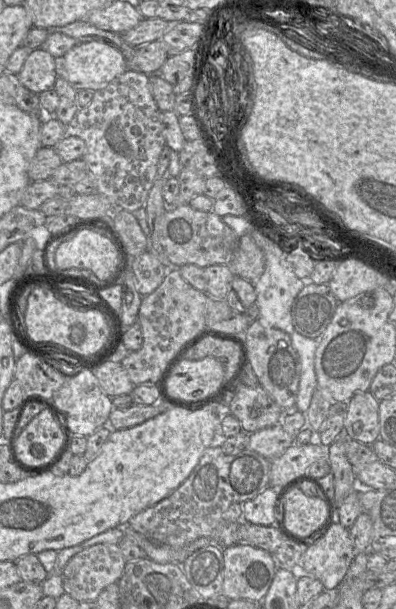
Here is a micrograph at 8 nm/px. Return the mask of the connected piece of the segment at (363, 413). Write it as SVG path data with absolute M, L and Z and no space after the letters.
M370 391L356 393L348 401L344 430L351 439L371 445L380 438L379 403Z

